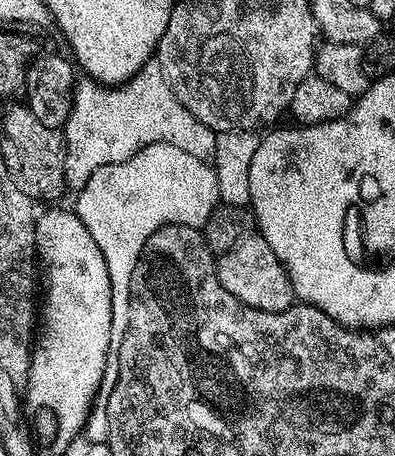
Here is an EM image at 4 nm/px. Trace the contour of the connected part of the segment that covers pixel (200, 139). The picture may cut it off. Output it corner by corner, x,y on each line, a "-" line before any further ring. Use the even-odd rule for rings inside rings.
151,59
133,76
130,81
121,85
101,85
92,79
81,79
76,82
73,91
73,106
63,126
63,144
65,147
65,179
64,184
70,185
73,191
79,191
87,183
87,179
99,167
107,167
111,163
123,163
131,159
143,147
152,145
174,145
179,151
187,151
187,155
195,155
195,159
212,162
215,155
215,139
217,134
211,127
199,123
183,103
171,91
161,73
159,63

